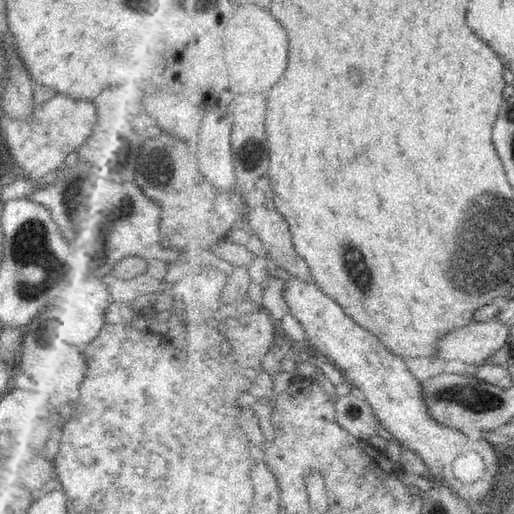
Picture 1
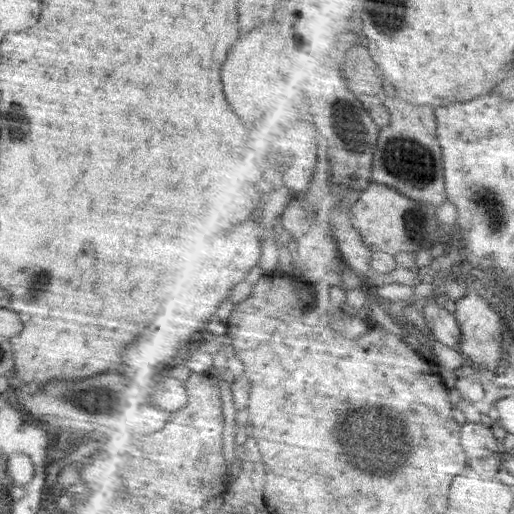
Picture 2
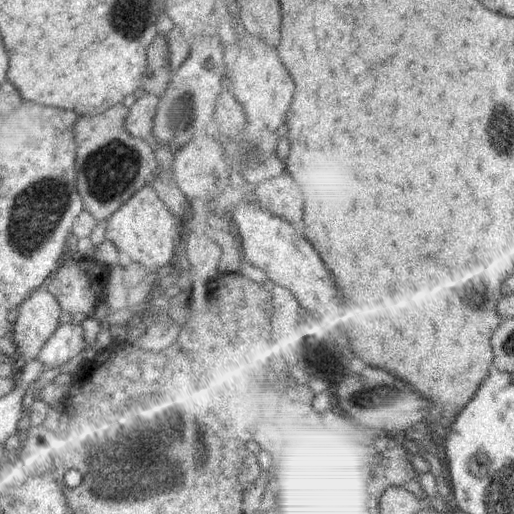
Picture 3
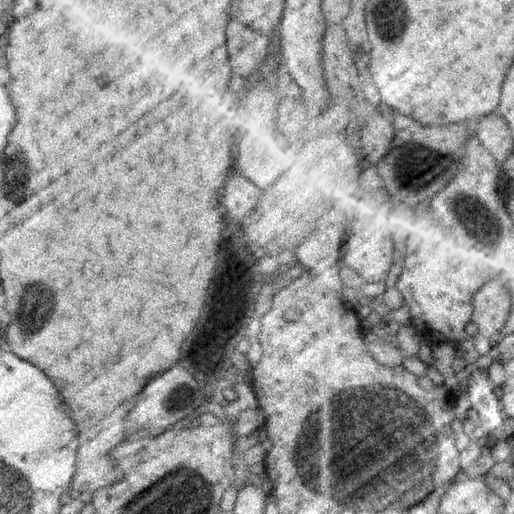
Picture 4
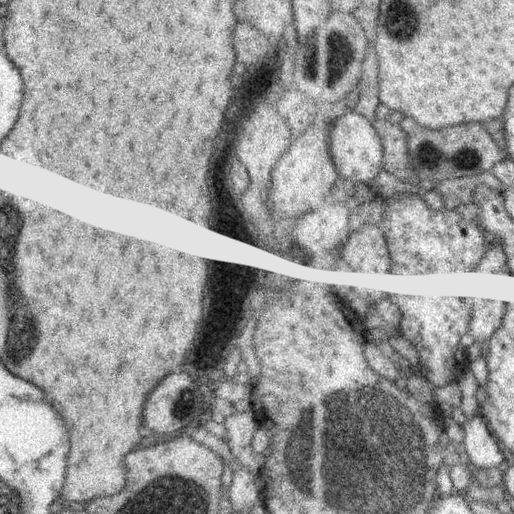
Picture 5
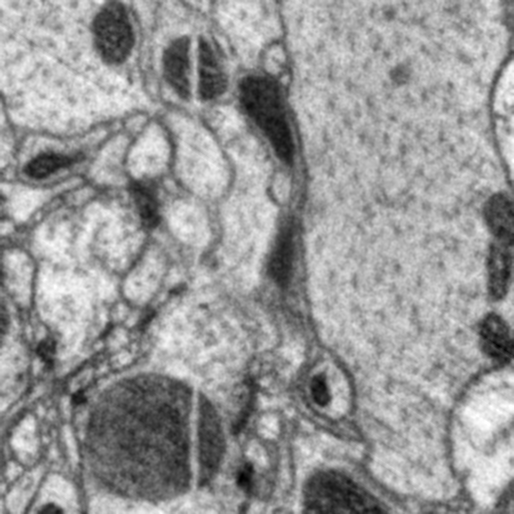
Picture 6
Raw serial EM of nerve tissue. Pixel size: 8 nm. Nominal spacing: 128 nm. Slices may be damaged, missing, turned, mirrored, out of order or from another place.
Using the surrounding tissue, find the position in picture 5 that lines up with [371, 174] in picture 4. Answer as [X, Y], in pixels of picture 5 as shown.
[378, 172]

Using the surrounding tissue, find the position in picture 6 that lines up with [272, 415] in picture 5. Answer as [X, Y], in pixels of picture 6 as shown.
[240, 408]

